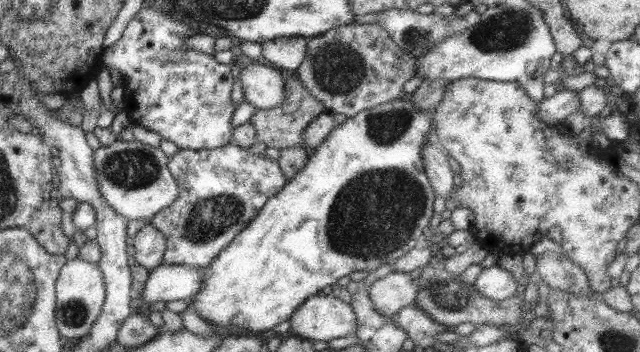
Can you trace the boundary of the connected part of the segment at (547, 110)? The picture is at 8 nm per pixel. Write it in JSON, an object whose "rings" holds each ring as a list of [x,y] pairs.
{"rings":[[[548,91],[545,97],[536,104],[538,119],[544,124],[562,125],[568,115],[580,110],[578,92]]]}

